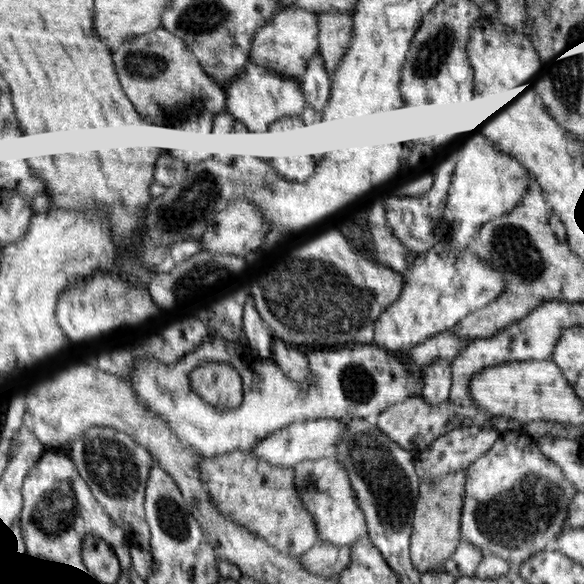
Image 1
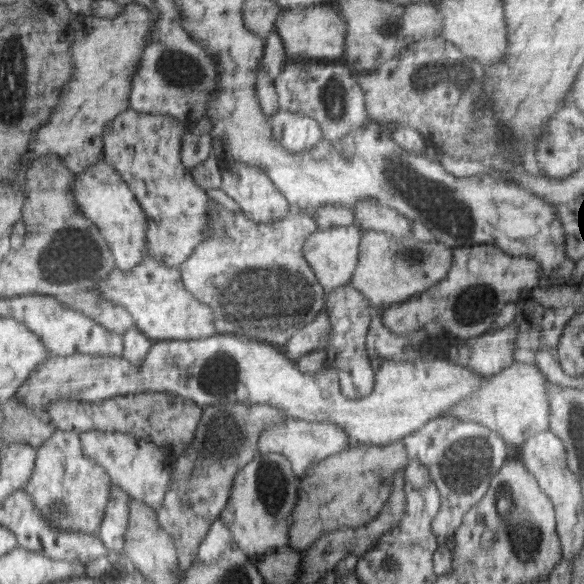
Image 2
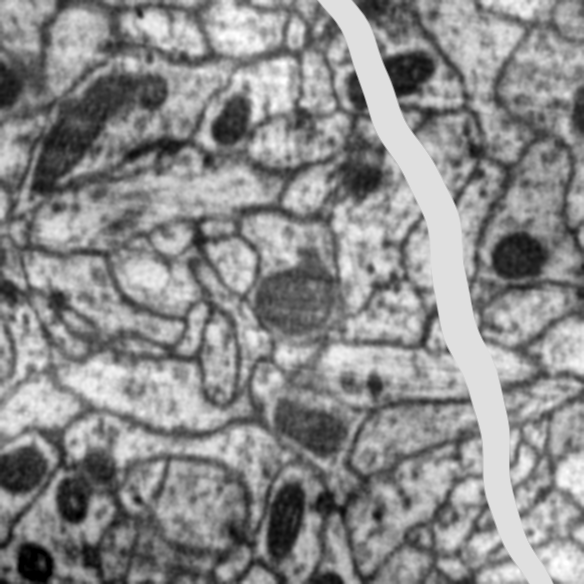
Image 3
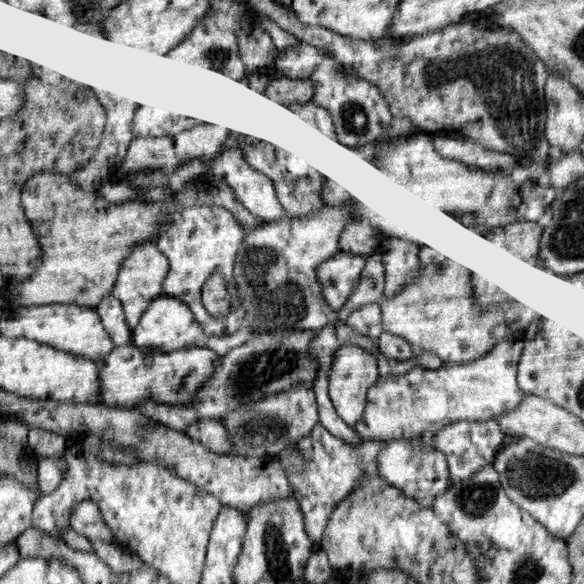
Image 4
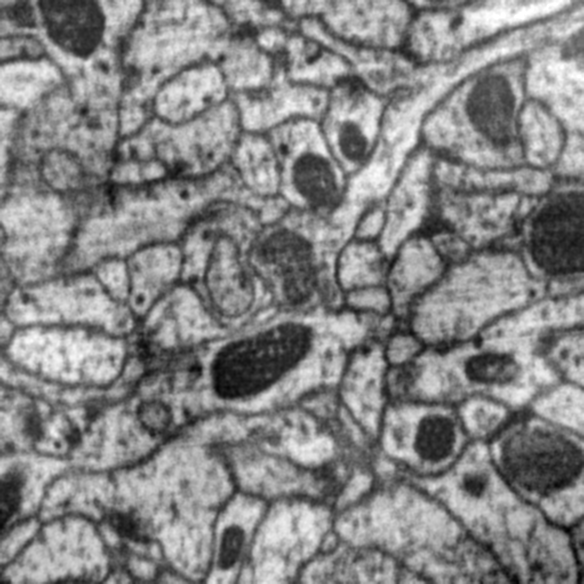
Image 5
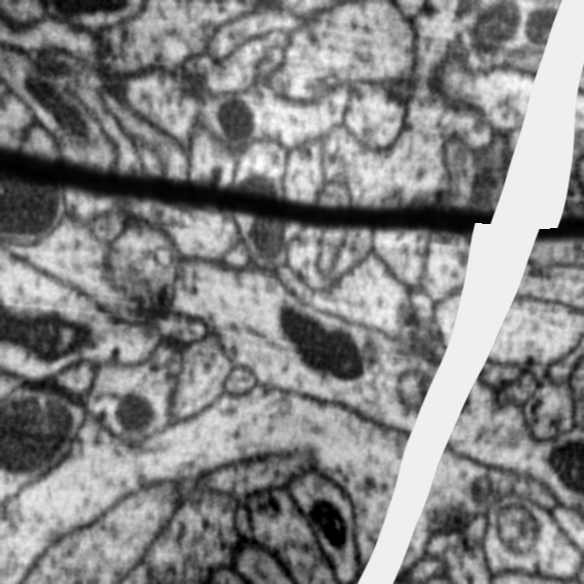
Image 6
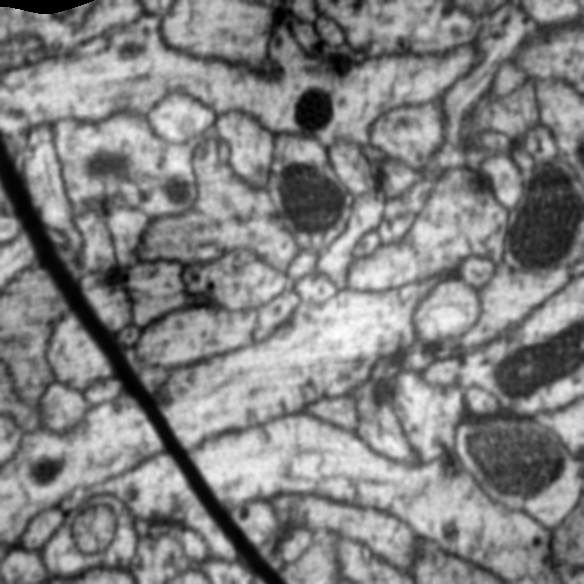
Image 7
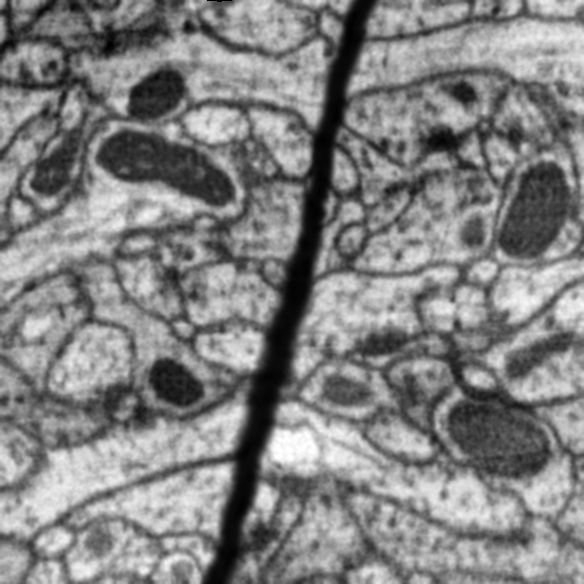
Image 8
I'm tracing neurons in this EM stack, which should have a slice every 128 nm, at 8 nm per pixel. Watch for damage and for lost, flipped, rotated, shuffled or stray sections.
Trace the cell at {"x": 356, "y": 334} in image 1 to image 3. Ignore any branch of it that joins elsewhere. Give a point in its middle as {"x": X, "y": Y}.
{"x": 295, "y": 287}

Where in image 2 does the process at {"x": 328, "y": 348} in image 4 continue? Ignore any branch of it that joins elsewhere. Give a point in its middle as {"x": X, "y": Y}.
{"x": 315, "y": 336}

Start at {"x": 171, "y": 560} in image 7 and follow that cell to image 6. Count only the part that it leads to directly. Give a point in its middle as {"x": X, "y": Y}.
{"x": 464, "y": 565}

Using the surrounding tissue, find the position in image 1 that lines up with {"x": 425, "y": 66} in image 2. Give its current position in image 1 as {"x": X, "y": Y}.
{"x": 161, "y": 60}

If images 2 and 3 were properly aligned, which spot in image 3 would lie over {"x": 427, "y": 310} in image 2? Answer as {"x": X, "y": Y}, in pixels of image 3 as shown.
{"x": 146, "y": 314}

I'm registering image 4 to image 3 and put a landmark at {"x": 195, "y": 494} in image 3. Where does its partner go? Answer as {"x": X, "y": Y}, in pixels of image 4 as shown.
{"x": 366, "y": 503}

